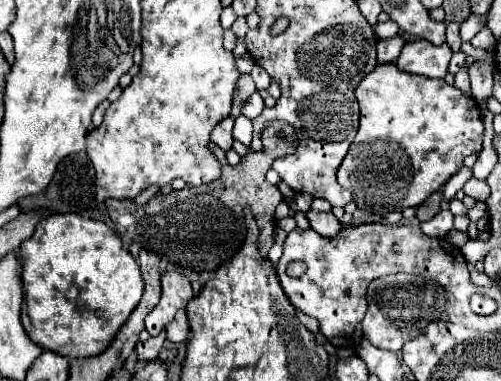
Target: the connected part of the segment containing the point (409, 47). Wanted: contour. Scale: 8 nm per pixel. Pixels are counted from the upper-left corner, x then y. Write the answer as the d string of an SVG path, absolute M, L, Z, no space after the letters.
M413 39L403 47L397 59L397 67L407 73L443 79L447 75L451 57L453 53L447 43L433 45L425 39Z

